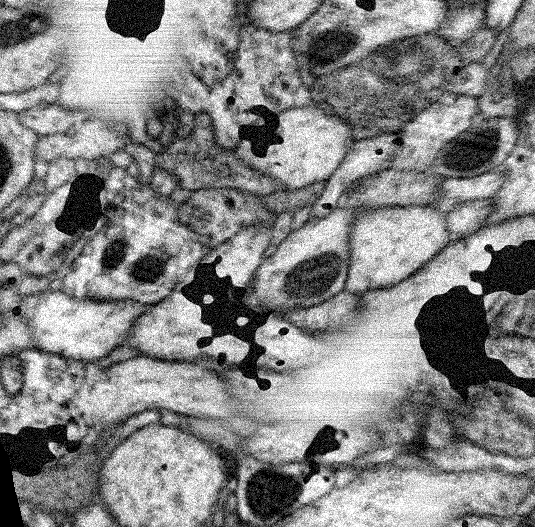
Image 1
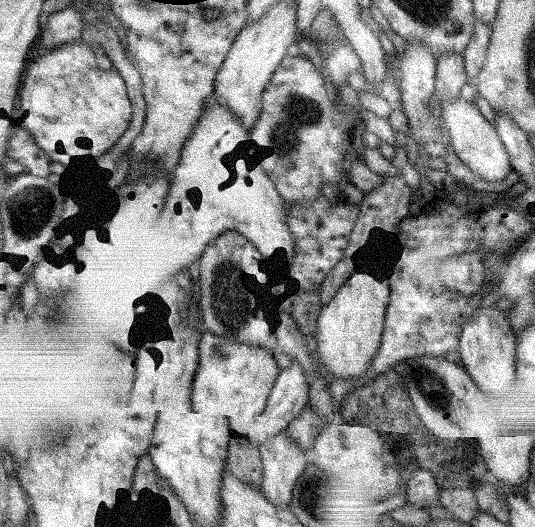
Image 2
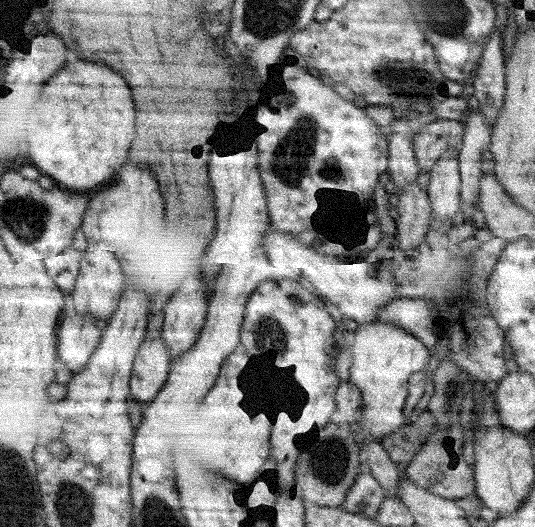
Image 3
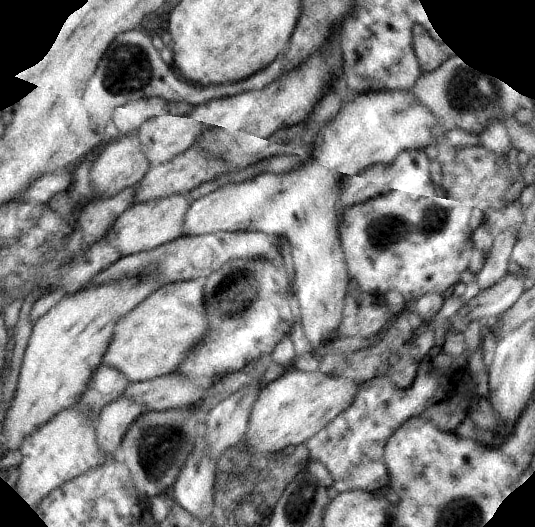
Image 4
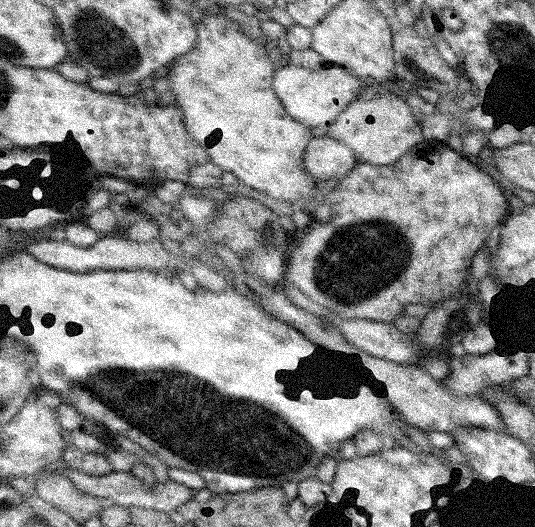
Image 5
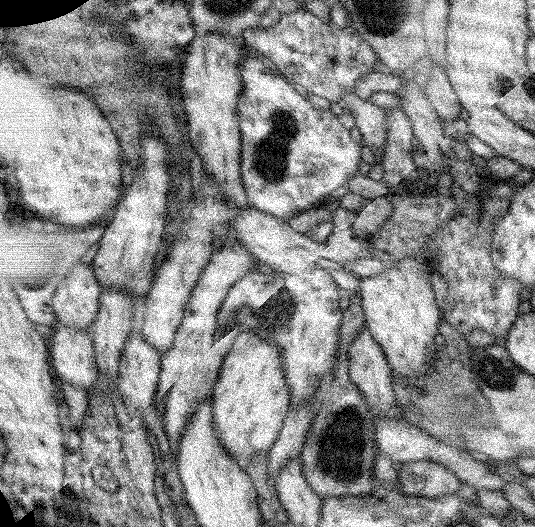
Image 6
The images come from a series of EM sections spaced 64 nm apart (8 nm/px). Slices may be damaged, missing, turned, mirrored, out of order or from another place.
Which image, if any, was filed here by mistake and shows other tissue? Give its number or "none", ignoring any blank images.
5

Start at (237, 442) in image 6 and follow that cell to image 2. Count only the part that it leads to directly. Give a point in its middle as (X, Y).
(233, 382)

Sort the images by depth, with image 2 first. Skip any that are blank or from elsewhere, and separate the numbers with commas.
2, 1, 4, 6, 3

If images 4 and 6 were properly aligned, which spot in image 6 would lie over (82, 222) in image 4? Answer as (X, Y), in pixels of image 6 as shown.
(105, 413)

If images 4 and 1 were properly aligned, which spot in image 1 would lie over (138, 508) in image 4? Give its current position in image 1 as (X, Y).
(526, 113)

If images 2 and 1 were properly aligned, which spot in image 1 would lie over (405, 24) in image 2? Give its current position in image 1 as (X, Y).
(17, 171)

